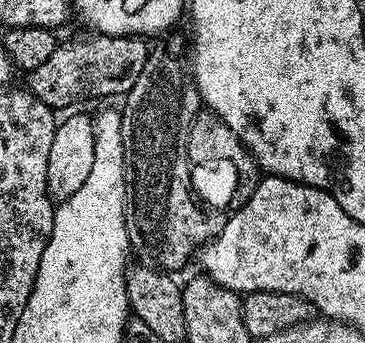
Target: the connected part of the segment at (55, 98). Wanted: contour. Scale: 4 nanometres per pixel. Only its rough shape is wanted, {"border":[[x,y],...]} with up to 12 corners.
{"border":[[138,36],[57,45],[27,71],[31,97],[60,112],[127,95],[150,57]]}

